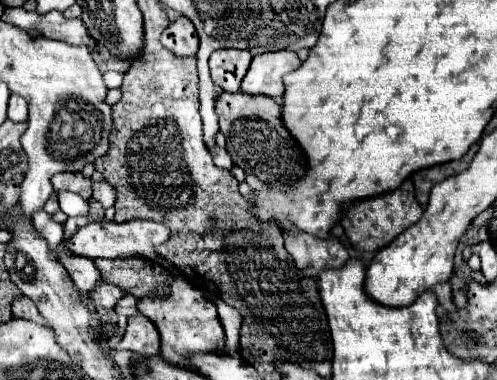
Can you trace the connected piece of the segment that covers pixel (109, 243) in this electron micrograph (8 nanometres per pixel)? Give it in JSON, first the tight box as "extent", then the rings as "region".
{"extent":[66,220,170,260],"region":[[[102,220],[102,222],[90,222],[84,228],[80,228],[76,234],[72,234],[66,240],[66,248],[78,256],[86,258],[122,258],[122,256],[142,256],[148,260],[156,260],[158,254],[152,250],[154,246],[166,242],[170,236],[168,228],[160,222],[152,220],[128,220],[128,222],[112,222],[112,220]]]}

